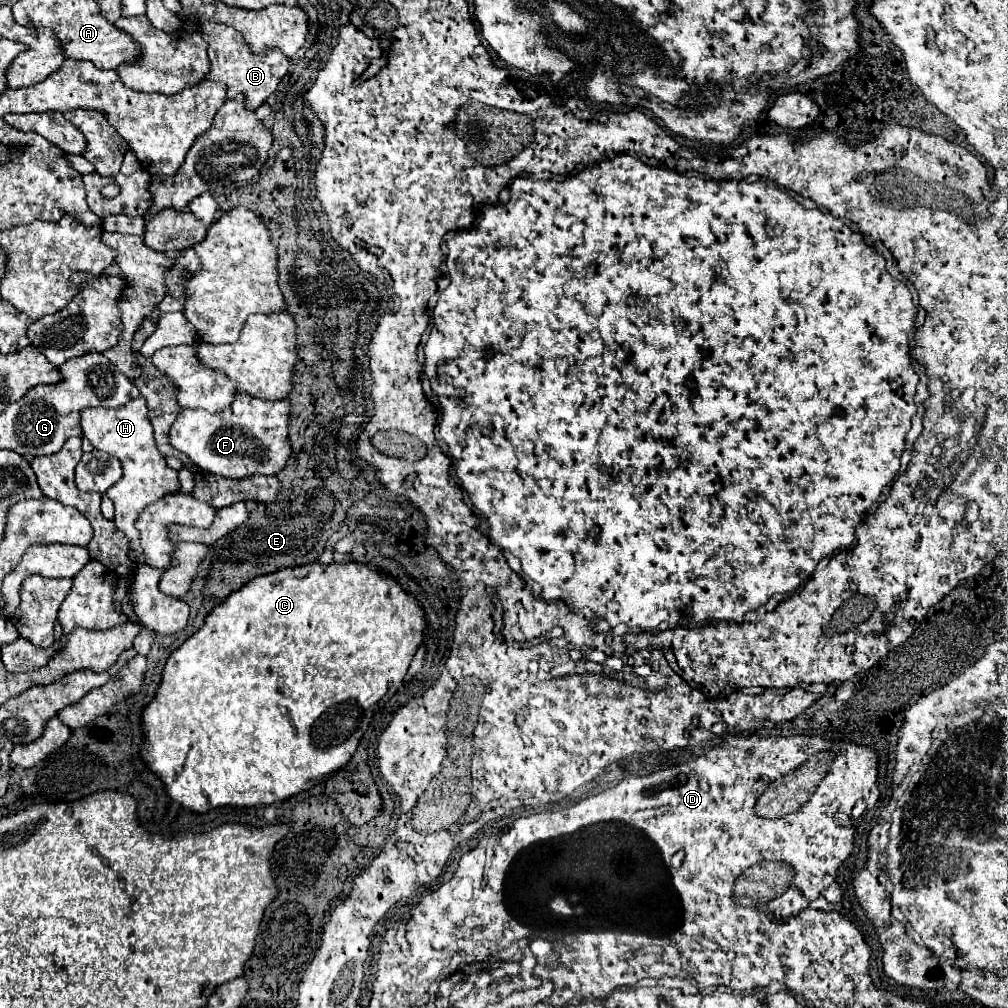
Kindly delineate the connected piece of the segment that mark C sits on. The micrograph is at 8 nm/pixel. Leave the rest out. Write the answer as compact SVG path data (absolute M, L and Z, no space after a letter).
M316 561L300 567L286 567L270 575L260 575L238 591L230 593L224 603L214 607L204 619L204 625L168 657L160 687L140 715L140 727L144 733L140 759L144 759L146 767L166 785L168 797L192 813L208 813L210 809L218 807L272 805L286 801L300 791L308 791L348 763L348 755L352 757L356 751L372 715L378 711L380 700L392 687L394 695L402 686L410 661L422 643L424 627L424 611L414 601L414 597L408 595L396 581L376 571L372 565L330 563L322 567Z

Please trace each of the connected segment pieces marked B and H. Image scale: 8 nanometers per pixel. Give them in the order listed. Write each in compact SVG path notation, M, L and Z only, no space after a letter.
M202 23L200 35L208 43L208 57L210 57L210 73L206 75L212 81L228 81L228 99L236 95L244 95L244 105L254 111L258 109L268 95L276 89L278 81L286 75L290 63L282 51L266 51L264 55L252 55L248 45L244 43L242 35L234 31L234 27L220 25L220 23Z
M138 397L132 399L132 403L126 403L122 407L114 407L114 409L104 409L104 407L88 407L82 413L82 435L90 439L90 443L94 445L94 449L98 451L106 451L110 455L114 455L124 469L124 475L118 483L114 483L106 495L112 499L114 509L116 509L116 517L114 523L116 527L128 537L130 541L130 553L132 553L132 567L128 569L126 575L118 577L116 581L116 589L114 589L114 607L116 611L122 611L122 599L130 587L130 583L136 577L136 571L146 565L144 561L144 553L140 547L140 533L136 529L136 521L140 517L140 513L144 511L144 507L156 503L158 499L162 499L168 493L176 493L180 489L180 481L178 481L178 471L170 469L166 465L166 459L160 455L160 451L156 449L156 441L154 441L154 429L152 423L148 419L148 407L146 407L146 399Z

